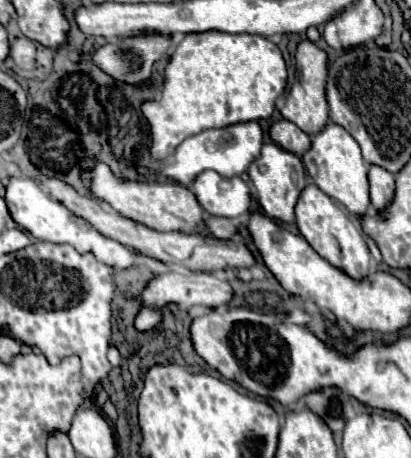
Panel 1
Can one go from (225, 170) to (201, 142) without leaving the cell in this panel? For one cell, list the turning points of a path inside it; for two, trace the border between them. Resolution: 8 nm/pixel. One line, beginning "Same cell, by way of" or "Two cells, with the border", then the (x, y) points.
Same cell, by way of (204, 157)

